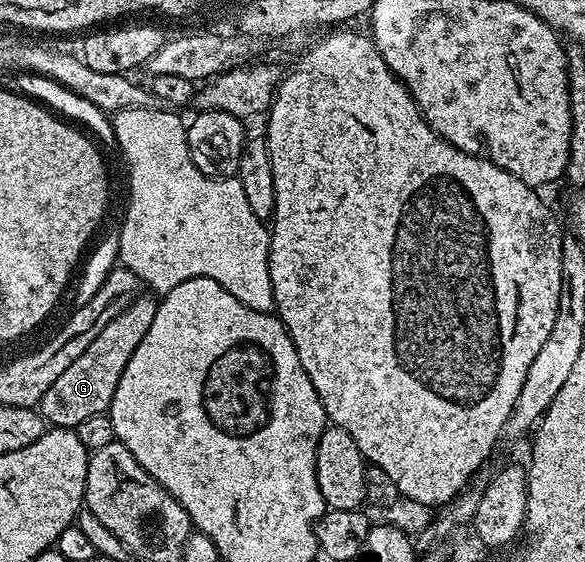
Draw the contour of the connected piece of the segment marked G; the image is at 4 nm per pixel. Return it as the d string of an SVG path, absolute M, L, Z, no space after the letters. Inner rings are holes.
M154 296L151 297L136 297L132 305L125 307L125 311L113 318L105 331L101 331L101 335L97 335L97 339L93 339L93 343L85 347L84 353L70 367L65 367L57 383L53 383L49 391L45 391L37 408L48 426L74 429L84 419L110 410L117 383L121 383L121 375L125 375L125 367L129 367L133 351L137 351L141 339L145 339L145 334L149 332L153 315L157 315L157 301Z

